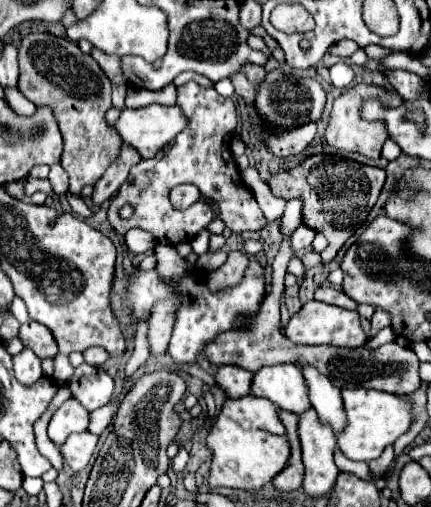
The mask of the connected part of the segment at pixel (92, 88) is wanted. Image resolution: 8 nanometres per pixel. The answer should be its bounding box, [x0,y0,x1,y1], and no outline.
[18,33,120,197]

